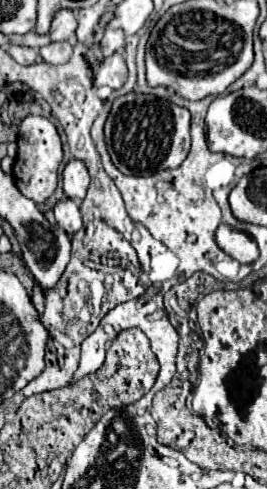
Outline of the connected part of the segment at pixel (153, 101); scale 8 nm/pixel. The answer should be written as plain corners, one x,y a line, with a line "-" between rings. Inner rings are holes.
127,93
113,101
105,123
105,141
115,167
125,175
153,175
163,169
177,169
189,153
191,115
167,99
145,93

